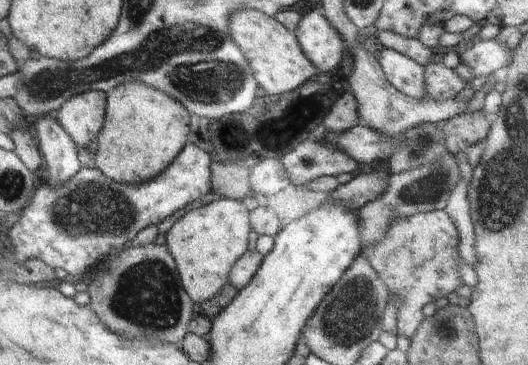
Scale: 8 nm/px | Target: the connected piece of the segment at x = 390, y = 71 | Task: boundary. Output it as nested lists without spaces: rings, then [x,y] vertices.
[[[382,47],[376,53],[388,82],[406,96],[422,99],[425,95],[423,67],[397,50]]]

